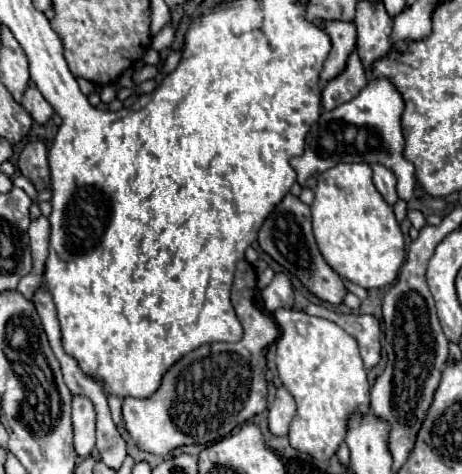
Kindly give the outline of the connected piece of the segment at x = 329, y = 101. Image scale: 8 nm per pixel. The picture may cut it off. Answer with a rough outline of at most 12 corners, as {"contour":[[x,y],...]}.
{"contour":[[353,49],[343,73],[323,89],[323,107],[351,101],[367,71]]}

